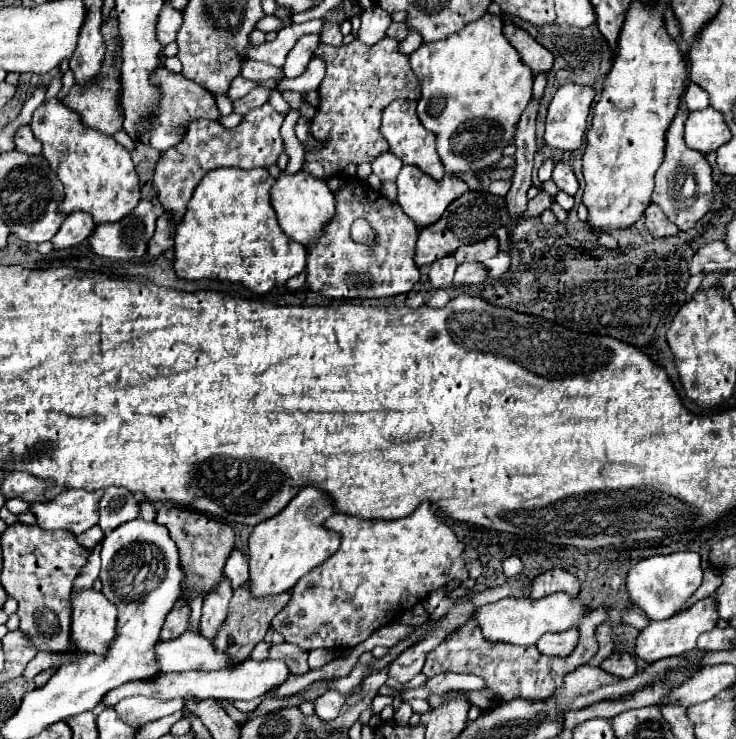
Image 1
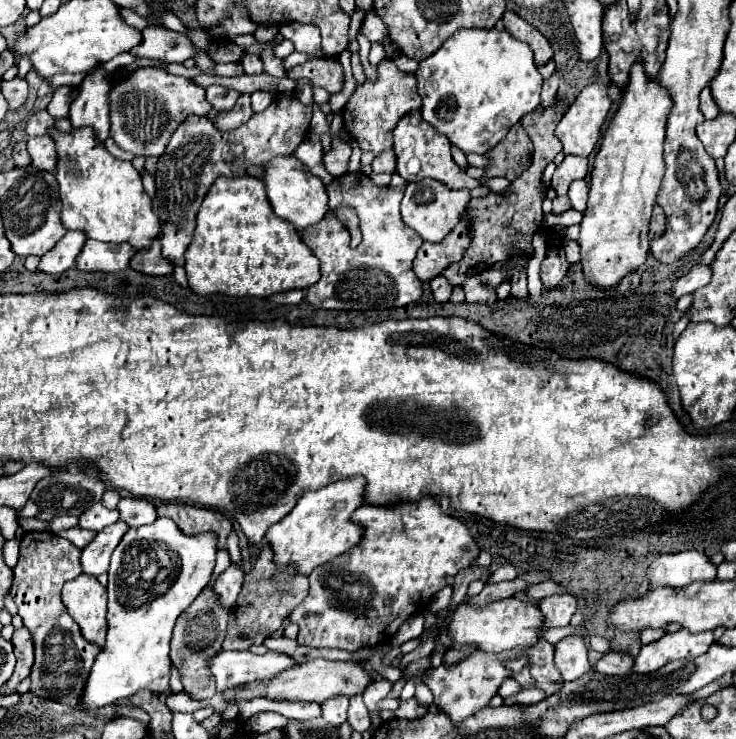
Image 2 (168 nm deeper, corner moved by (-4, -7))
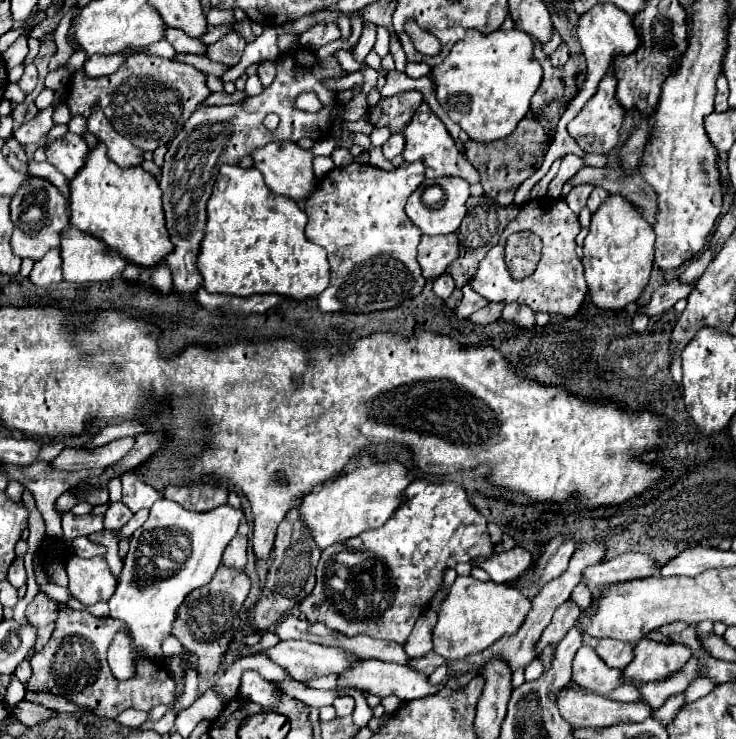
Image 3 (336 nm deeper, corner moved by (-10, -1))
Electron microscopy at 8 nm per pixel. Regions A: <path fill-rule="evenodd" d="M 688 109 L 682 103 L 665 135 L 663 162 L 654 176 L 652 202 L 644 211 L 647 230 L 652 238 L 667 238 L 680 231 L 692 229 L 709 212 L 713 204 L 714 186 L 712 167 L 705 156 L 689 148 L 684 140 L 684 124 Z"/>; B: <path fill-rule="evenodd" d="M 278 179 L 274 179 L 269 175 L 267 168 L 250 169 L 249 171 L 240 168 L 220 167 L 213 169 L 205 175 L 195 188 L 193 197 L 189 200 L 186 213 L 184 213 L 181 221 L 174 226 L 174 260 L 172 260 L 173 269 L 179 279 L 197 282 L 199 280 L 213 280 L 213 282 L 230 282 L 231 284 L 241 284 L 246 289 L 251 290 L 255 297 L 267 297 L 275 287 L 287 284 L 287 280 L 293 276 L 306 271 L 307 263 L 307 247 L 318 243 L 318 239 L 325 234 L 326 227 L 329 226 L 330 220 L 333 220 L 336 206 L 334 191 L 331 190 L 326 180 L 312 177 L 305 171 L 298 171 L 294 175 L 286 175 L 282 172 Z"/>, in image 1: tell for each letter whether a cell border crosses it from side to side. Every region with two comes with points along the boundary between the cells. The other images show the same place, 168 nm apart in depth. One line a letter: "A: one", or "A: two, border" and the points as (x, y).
A: two, border (652, 202), (665, 215), (680, 230)
B: two, border (276, 179), (270, 191), (270, 204), (278, 224), (287, 235), (306, 247)

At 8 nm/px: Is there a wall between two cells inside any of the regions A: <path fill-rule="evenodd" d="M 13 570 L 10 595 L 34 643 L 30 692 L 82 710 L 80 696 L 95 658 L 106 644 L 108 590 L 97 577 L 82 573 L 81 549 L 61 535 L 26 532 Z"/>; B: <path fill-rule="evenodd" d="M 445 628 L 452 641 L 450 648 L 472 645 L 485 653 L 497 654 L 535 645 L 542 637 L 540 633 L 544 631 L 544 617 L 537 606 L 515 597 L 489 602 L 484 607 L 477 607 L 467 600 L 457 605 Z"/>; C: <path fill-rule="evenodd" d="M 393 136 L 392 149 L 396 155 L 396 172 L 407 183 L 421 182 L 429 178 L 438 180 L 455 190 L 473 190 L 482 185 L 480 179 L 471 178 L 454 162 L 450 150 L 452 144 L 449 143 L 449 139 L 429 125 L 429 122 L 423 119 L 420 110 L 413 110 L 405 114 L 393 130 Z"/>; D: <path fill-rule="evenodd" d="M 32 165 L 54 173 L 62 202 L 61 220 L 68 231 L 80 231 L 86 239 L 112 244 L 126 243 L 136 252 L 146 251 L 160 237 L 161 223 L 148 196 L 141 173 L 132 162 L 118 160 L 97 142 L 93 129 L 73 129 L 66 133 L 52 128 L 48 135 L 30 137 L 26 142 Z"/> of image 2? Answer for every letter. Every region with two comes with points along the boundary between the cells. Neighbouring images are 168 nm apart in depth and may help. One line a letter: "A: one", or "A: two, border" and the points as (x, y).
A: two, border (81, 573), (62, 586), (61, 601), (80, 633), (99, 649)
B: one
C: one
D: two, border (47, 135), (53, 138), (56, 150), (57, 161), (54, 173)

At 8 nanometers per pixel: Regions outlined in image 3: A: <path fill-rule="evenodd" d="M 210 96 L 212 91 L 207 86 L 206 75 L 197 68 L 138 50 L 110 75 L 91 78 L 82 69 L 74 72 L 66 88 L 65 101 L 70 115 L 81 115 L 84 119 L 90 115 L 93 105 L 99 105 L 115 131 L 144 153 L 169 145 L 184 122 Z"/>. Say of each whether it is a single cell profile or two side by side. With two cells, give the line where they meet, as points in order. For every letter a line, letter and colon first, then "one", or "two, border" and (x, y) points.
A: one

